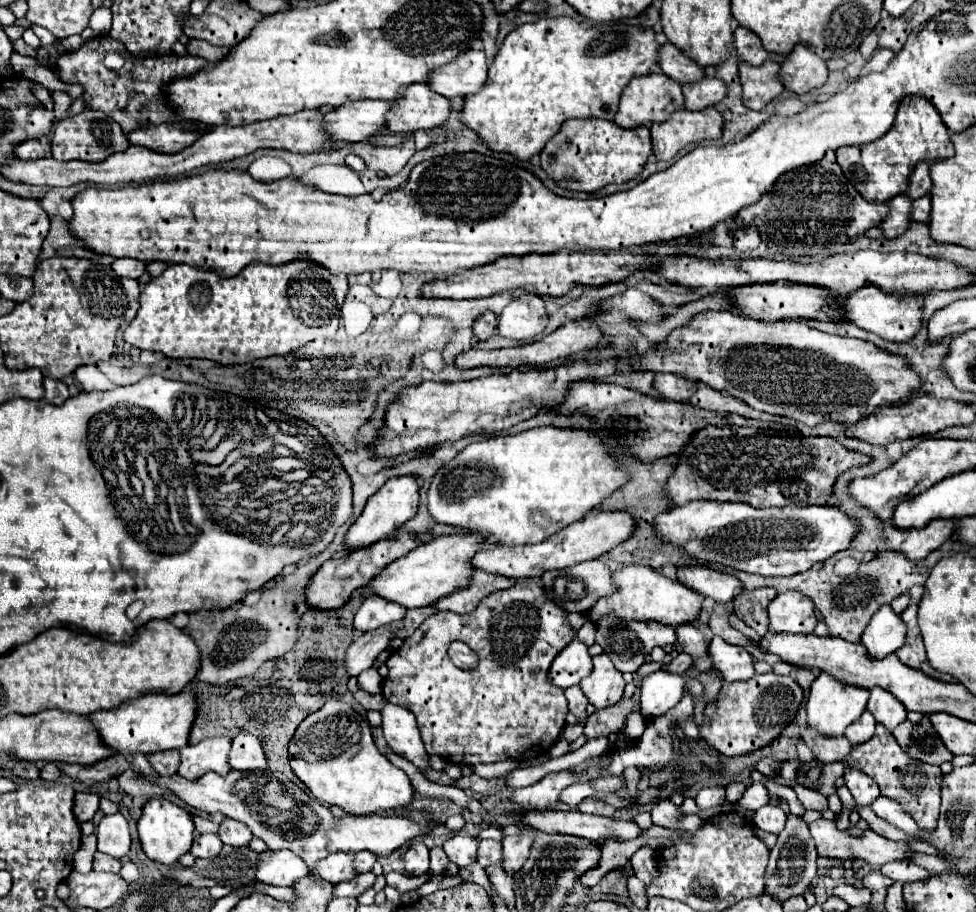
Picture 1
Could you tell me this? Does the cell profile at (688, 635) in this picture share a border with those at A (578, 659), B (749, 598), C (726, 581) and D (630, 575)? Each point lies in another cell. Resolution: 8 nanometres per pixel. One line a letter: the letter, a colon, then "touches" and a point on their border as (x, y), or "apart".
A: apart
B: apart
C: apart
D: touches (683, 623)

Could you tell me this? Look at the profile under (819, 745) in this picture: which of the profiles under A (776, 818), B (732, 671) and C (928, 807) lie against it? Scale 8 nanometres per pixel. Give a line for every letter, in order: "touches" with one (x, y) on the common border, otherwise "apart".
A: apart
B: apart
C: touches (848, 754)

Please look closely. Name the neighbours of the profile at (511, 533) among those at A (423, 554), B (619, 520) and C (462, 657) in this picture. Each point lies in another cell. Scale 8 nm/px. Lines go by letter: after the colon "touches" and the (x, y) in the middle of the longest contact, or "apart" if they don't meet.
A: touches (478, 533)
B: touches (549, 535)
C: apart

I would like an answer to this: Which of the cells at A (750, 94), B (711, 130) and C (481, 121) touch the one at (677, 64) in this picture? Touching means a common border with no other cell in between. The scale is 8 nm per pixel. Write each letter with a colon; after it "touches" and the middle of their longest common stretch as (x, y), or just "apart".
A: apart
B: apart
C: touches (657, 57)

